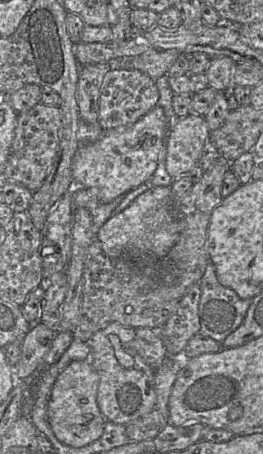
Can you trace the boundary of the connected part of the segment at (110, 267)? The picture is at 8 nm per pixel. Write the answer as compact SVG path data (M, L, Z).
M220 156L182 197L175 197L179 235L165 257L147 257L146 252L110 257L104 252L101 242L96 238L93 240L84 260L80 322L73 338L87 342L95 332L110 323L150 328L160 333L189 288L201 282L211 262L207 251L208 227L214 209L223 200L223 180L231 170L231 163Z

